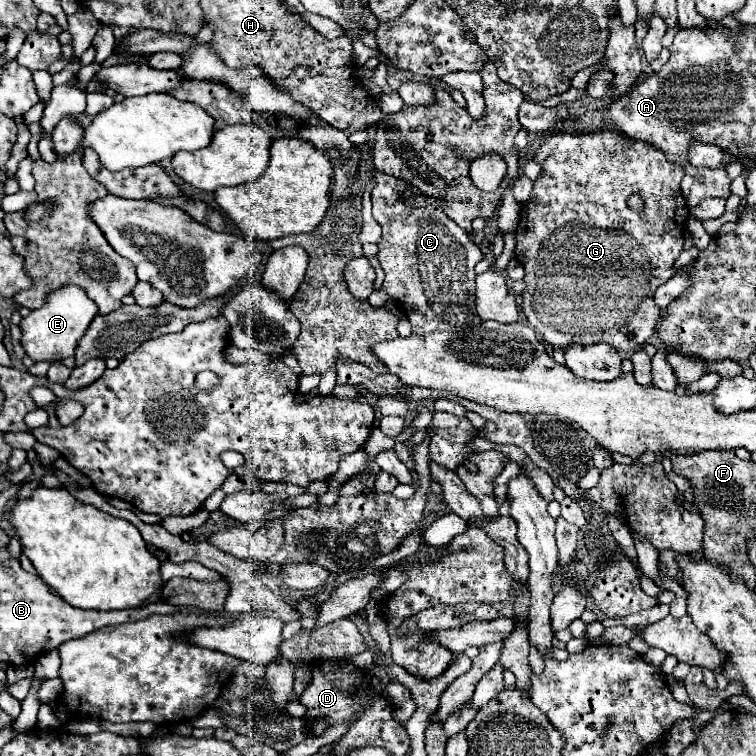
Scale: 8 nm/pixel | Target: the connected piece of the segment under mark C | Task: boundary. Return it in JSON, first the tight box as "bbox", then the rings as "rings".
{"bbox":[370,170,482,334],"rings":[[[376,170],[372,178],[374,178],[374,188],[370,192],[372,206],[374,206],[372,214],[376,222],[382,226],[382,240],[378,242],[380,246],[378,260],[386,274],[382,290],[404,308],[406,318],[412,324],[412,332],[426,334],[434,330],[448,330],[448,328],[454,328],[456,322],[472,324],[472,326],[480,324],[482,320],[476,316],[476,296],[472,296],[472,292],[474,292],[474,278],[476,278],[474,266],[482,260],[482,250],[472,242],[466,230],[462,230],[446,214],[434,208],[414,208],[414,210],[404,208],[404,204],[398,200],[400,188],[404,186],[400,178],[394,178],[380,170]]]}

